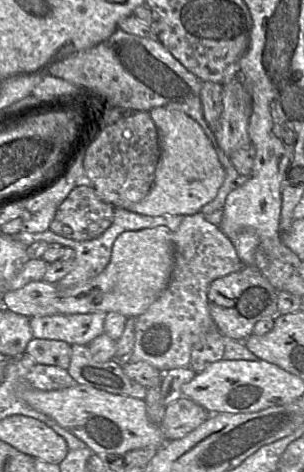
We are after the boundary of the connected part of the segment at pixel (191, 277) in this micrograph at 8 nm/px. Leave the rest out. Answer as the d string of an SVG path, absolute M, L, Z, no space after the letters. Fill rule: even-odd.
M200 212L184 216L173 236L174 267L170 282L157 300L143 314L135 318L134 347L131 353L121 361L123 364L143 361L158 369L162 374L171 369L189 367L193 346L203 335L218 330L208 308L207 292L209 286L214 280L238 272L244 266L230 239L221 231L219 226L206 221Z

